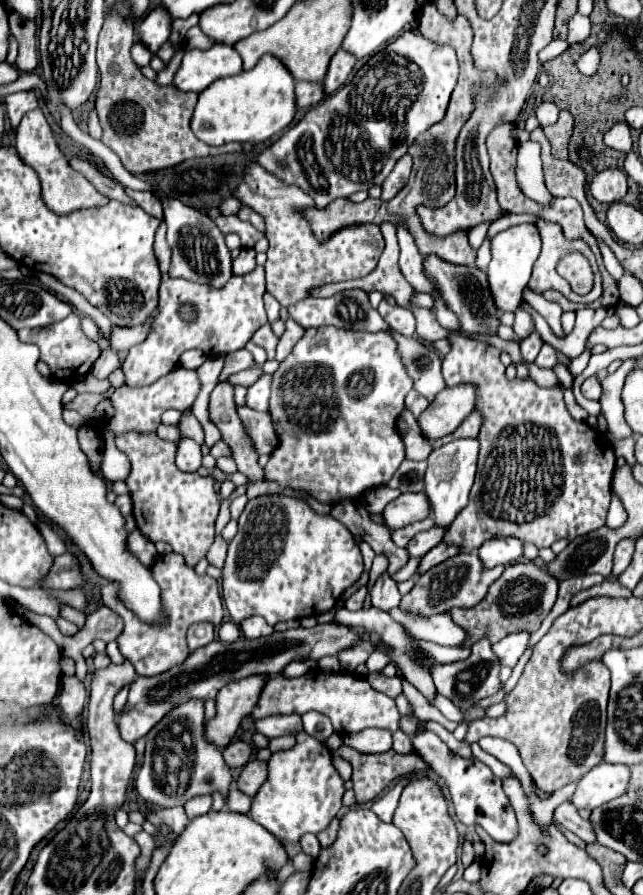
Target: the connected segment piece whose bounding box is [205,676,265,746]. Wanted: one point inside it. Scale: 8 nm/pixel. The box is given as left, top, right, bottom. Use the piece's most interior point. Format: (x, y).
(234, 701)

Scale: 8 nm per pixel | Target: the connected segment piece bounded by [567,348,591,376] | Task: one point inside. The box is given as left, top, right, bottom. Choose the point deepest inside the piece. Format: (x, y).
(576, 366)

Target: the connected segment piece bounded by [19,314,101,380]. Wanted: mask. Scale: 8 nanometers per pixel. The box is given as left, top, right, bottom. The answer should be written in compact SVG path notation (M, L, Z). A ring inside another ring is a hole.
M77 314L67 316L61 322L49 324L45 328L37 328L37 330L21 330L19 332L19 340L21 342L29 342L29 344L37 344L41 350L41 360L51 368L51 374L57 380L71 380L75 376L83 376L89 372L89 368L93 366L93 362L99 358L101 348L97 342L93 342L91 338L85 336L83 328L81 328L81 318Z

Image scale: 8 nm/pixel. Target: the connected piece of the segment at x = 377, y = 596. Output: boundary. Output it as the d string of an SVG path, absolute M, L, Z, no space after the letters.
M383 572L377 582L373 584L373 590L371 590L371 600L373 600L373 606L375 608L381 608L381 610L391 610L395 606L399 606L401 602L401 594L397 590L397 582L387 574Z

